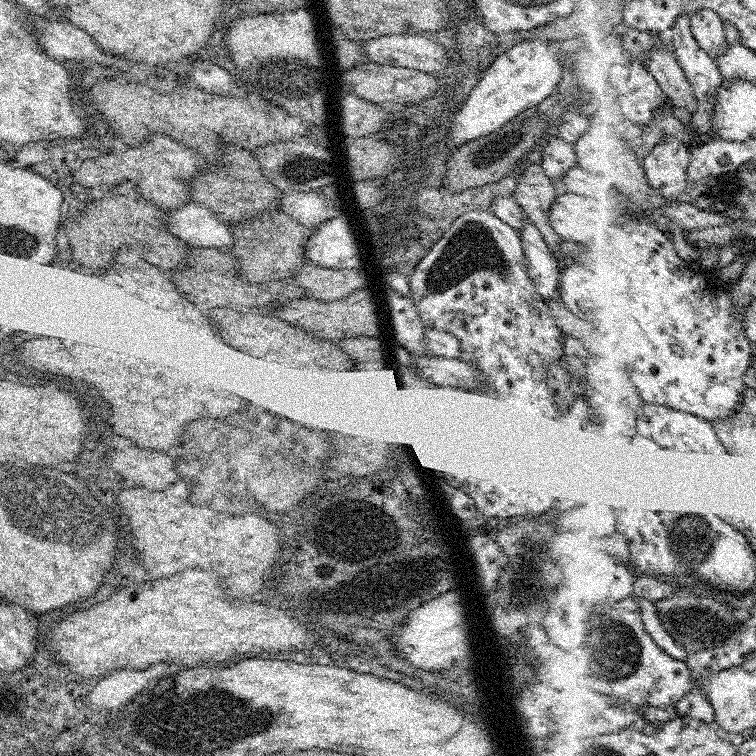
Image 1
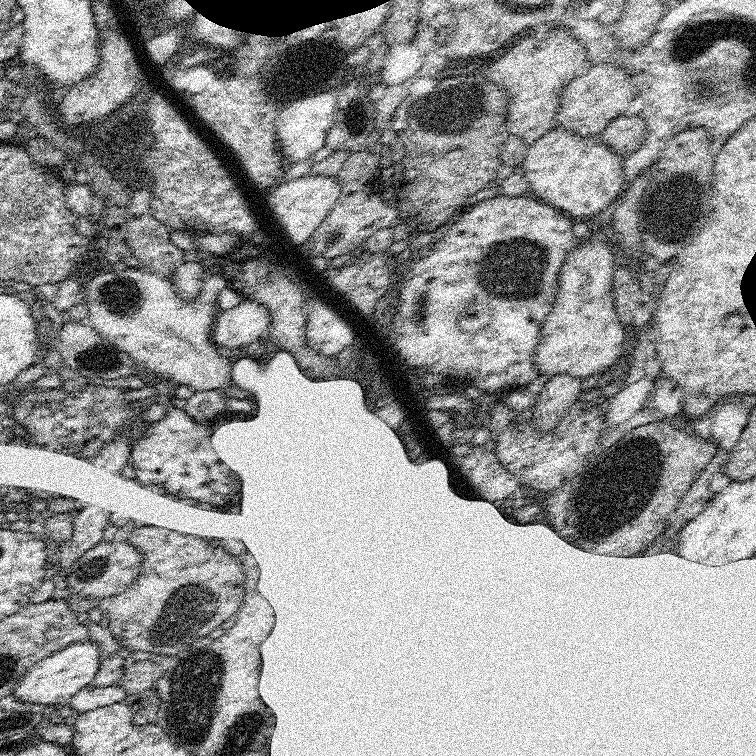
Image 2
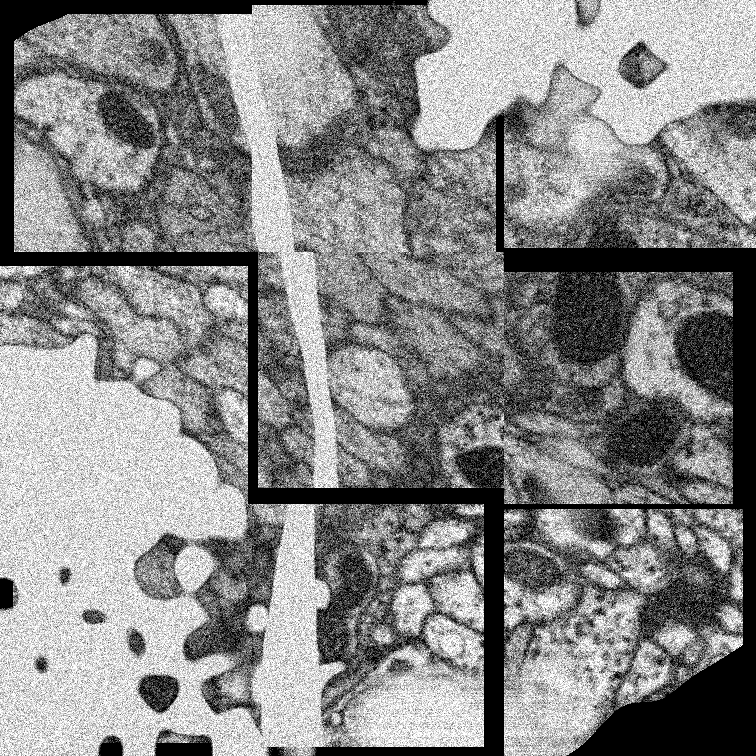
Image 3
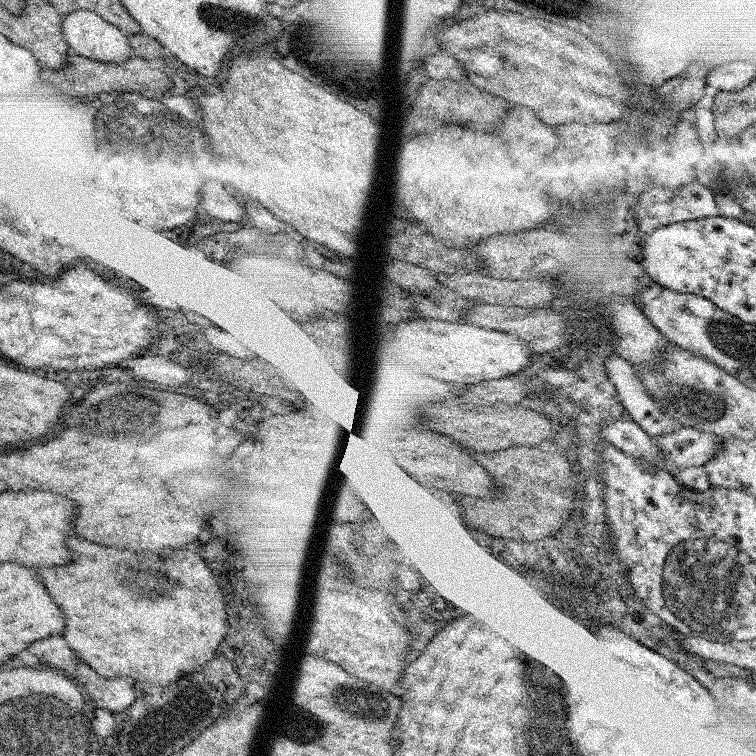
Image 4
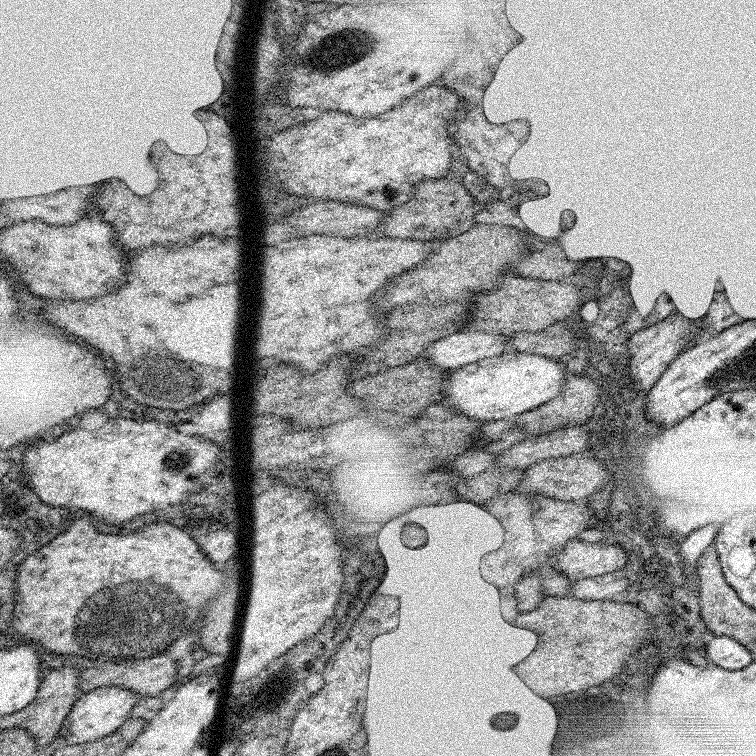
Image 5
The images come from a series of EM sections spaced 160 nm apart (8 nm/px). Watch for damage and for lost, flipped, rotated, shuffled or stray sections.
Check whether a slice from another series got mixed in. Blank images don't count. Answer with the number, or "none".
2

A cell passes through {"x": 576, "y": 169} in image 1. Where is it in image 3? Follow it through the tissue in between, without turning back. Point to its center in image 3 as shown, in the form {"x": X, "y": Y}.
{"x": 478, "y": 653}

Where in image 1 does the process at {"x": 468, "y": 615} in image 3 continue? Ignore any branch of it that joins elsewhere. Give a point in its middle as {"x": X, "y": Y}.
{"x": 573, "y": 217}

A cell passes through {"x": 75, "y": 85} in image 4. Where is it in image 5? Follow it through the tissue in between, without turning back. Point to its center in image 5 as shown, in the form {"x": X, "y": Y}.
{"x": 147, "y": 677}

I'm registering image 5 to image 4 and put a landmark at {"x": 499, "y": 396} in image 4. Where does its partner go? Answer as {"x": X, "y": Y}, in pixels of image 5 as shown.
{"x": 496, "y": 342}

